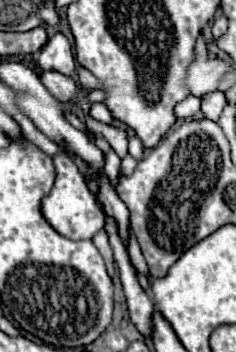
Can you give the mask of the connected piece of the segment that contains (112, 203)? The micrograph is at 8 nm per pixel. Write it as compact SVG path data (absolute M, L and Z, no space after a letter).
M102 171L102 195L98 195L98 201L104 207L106 215L114 215L114 219L118 219L118 235L122 235L122 243L126 243L126 249L128 249L130 211L128 211L126 203L122 203L122 199L118 197L116 187L110 183L110 179L106 177L104 171Z

